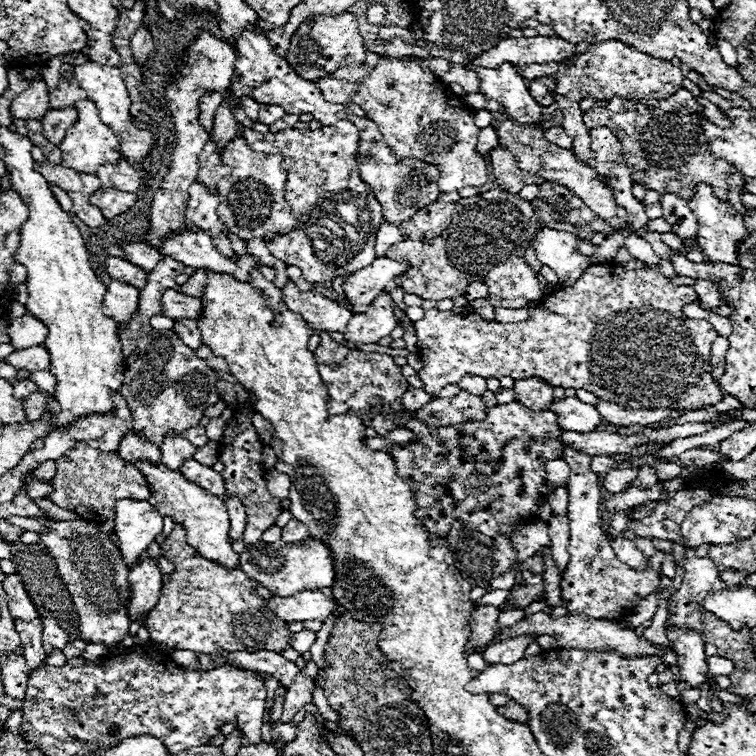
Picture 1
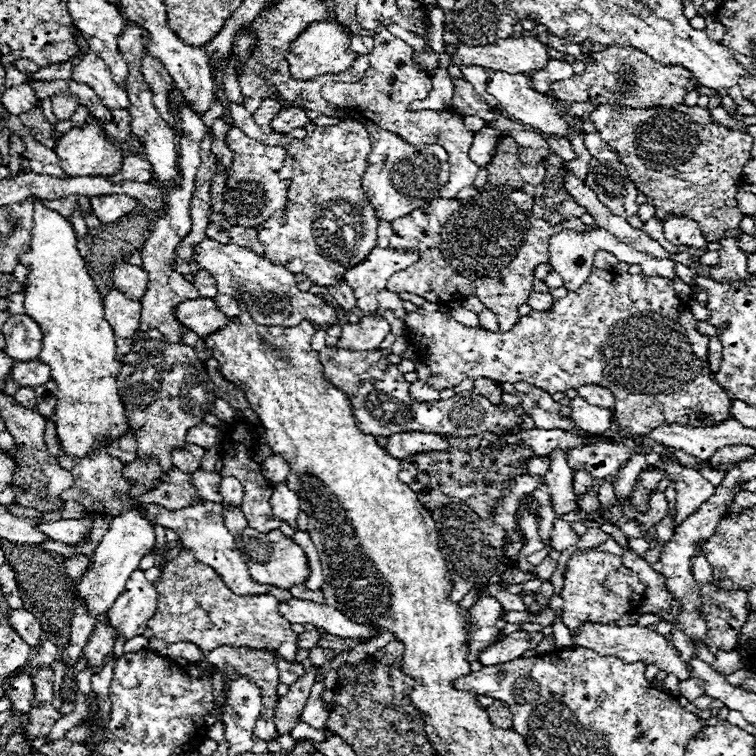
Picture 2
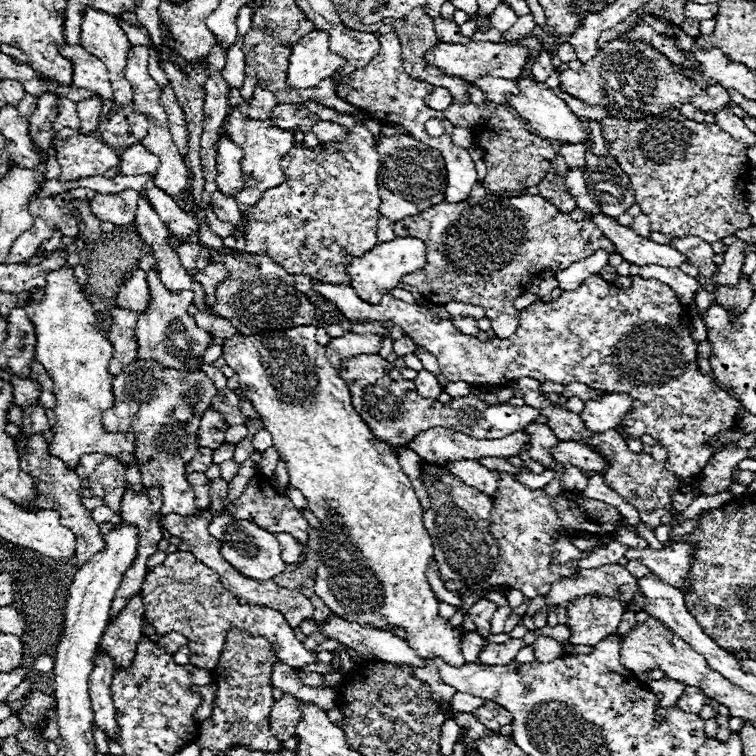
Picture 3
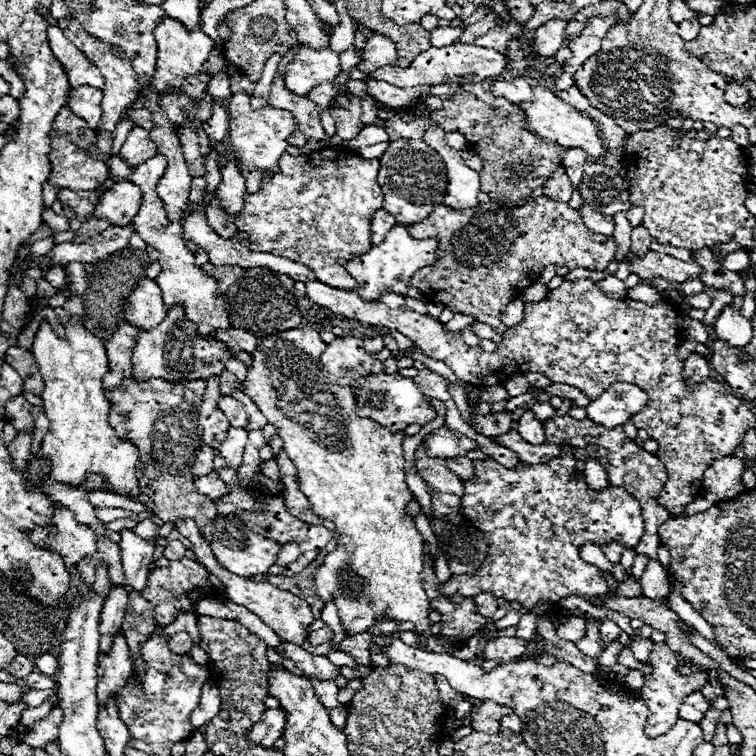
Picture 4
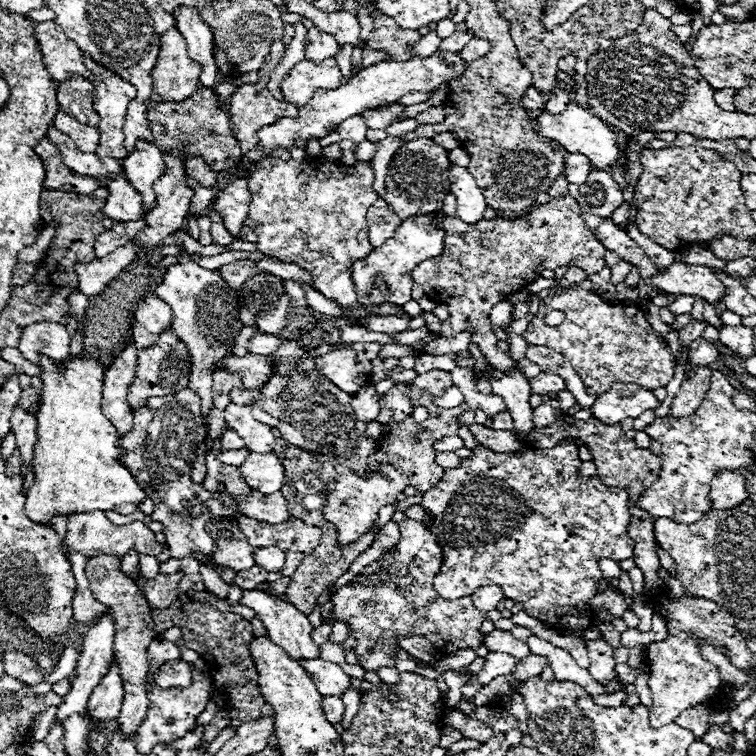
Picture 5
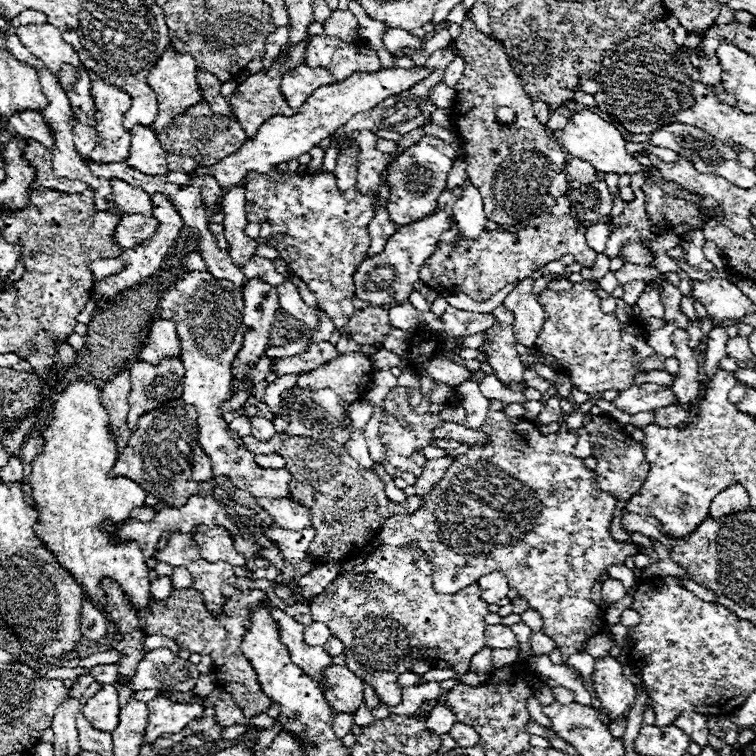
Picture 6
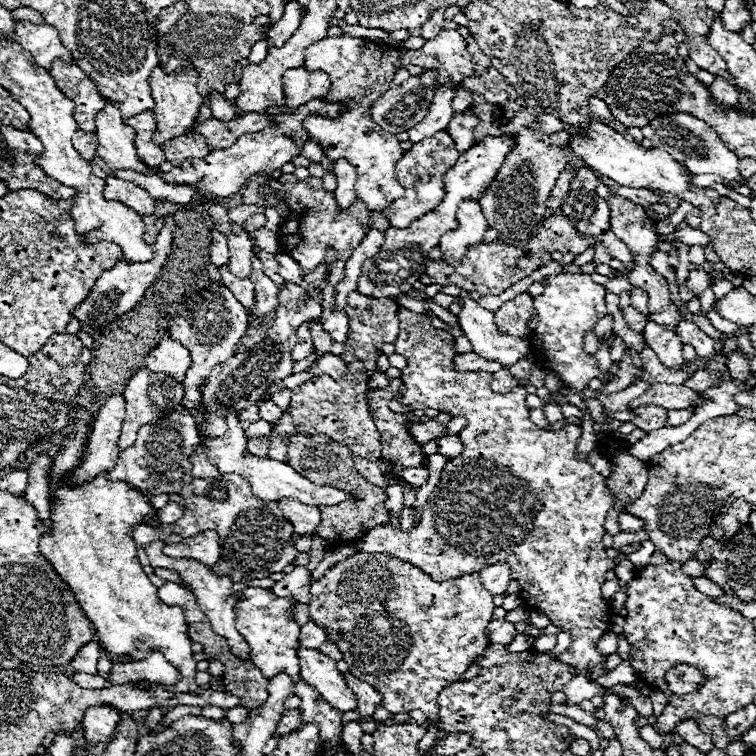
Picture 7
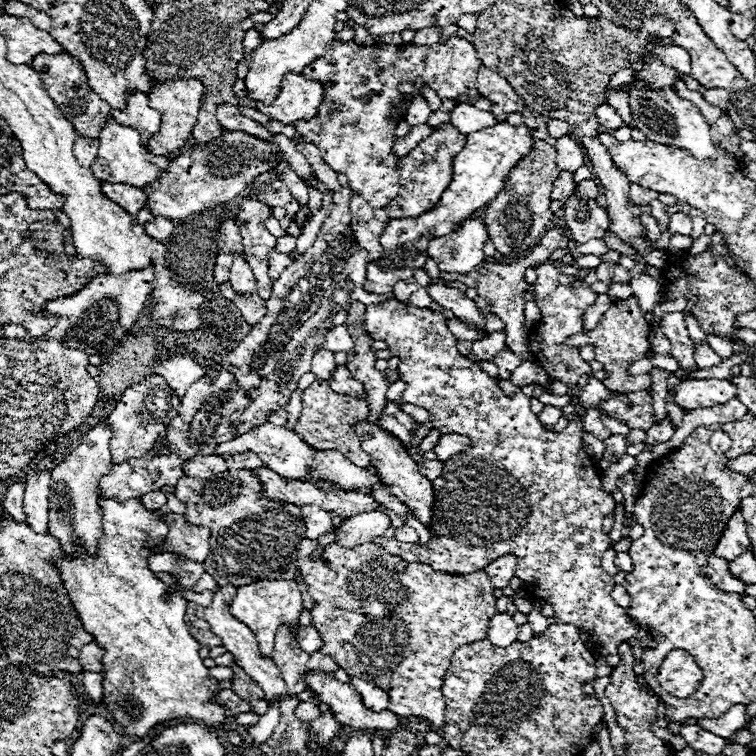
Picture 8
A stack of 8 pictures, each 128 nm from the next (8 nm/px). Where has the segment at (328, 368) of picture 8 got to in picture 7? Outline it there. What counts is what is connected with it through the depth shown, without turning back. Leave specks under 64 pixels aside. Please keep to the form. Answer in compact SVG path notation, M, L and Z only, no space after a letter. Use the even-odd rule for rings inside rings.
M314 320L310 324L310 332L312 332L312 340L314 340L314 346L316 346L316 354L324 354L324 352L330 352L330 346L332 346L332 340L330 340L330 334L322 328L322 324L318 320ZM301 372L297 374L292 374L283 379L283 385L286 388L292 389L302 384L302 382L307 381L310 376L314 376L314 374L312 374L312 372Z

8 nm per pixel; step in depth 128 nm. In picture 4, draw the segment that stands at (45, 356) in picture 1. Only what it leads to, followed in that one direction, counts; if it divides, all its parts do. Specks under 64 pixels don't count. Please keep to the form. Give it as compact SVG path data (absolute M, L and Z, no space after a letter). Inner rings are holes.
M22 394L14 396L14 400L6 402L6 420L16 430L32 430L34 428L34 418L32 418L30 410L32 410L32 404Z

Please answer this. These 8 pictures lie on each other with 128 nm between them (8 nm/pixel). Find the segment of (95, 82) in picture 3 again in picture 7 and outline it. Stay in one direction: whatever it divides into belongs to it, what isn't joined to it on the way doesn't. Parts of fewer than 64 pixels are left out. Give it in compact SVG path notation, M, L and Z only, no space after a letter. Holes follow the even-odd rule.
M16 22L14 30L22 48L28 50L36 58L36 64L40 64L42 68L48 70L56 58L72 62L72 54L60 42L56 28L48 24L36 26L32 22Z

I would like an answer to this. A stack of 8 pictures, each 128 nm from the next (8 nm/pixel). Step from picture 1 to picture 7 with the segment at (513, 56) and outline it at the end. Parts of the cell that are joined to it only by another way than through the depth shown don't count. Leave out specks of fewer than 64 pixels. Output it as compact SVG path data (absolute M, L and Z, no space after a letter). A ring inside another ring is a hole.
M326 98L310 100L310 104L304 104L302 108L296 108L296 112L292 112L292 114L272 116L274 124L270 128L264 128L262 132L240 136L234 142L234 148L216 150L202 160L190 158L180 168L172 168L172 172L162 174L162 178L170 184L190 184L190 186L194 186L196 188L194 206L202 204L202 194L206 194L206 192L214 198L228 198L228 196L236 194L248 182L248 178L252 174L262 174L262 172L272 174L274 170L280 170L286 162L290 162L292 158L300 156L300 150L304 148L304 142L310 138L310 134L302 126L306 116L318 114L318 116L326 116L326 118L338 118L338 116L342 116L344 110L346 110L344 102L326 102Z

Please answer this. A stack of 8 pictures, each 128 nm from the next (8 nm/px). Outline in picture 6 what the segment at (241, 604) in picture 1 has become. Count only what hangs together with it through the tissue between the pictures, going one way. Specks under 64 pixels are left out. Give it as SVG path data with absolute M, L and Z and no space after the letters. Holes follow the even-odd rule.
M158 576L156 580L150 582L150 596L152 600L166 600L166 596L170 596L172 592L172 580L168 576ZM332 664L330 668L324 668L324 692L326 700L330 700L330 706L338 712L356 712L356 708L364 700L362 680L354 676L346 666Z

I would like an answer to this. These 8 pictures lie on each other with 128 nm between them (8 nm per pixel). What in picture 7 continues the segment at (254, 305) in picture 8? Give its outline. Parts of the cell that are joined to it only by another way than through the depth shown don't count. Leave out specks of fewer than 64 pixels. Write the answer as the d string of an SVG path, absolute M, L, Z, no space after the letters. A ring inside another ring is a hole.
M224 264L220 270L220 276L222 276L222 280L224 280L224 286L236 296L236 300L244 306L244 308L252 308L252 304L254 304L254 284L252 284L252 280L242 280L242 278L238 278L238 276L234 276L230 270L228 270L228 266Z

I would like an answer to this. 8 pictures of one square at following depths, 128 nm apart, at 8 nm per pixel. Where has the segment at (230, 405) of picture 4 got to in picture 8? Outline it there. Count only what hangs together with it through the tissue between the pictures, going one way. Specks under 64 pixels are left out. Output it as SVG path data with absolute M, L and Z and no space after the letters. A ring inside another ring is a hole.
M266 422L258 428L252 428L250 432L220 444L216 448L216 454L220 456L232 456L232 454L240 454L240 452L256 452L262 462L266 466L270 466L274 472L286 478L312 478L312 480L320 480L324 486L336 486L338 490L352 490L352 488L372 488L372 484L376 484L378 480L366 472L364 468L354 466L346 456L342 456L336 450L330 452L322 452L322 450L314 450L308 444L302 442L302 437L296 432L290 432L282 426L276 426Z

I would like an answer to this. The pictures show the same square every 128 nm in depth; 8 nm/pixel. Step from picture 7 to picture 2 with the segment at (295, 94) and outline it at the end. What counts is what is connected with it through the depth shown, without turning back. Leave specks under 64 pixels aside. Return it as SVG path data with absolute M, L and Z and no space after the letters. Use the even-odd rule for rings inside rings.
M324 20L324 22L314 22L306 28L306 32L302 32L292 44L290 44L290 52L288 52L288 66L290 66L290 74L296 80L310 80L314 76L322 76L322 74L336 74L336 72L344 72L348 68L352 68L352 64L356 62L358 54L352 52L350 48L350 28L346 24L340 24L336 20Z

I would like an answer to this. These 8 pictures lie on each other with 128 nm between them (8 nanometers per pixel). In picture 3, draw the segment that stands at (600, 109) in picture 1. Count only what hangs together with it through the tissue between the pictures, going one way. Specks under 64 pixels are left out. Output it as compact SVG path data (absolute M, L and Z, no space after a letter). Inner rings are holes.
M670 108L662 110L658 116L646 116L640 120L618 120L616 116L608 116L608 120L602 122L602 136L606 140L606 150L616 156L618 164L630 176L636 192L636 204L640 204L642 212L650 218L650 230L662 232L668 238L692 234L706 242L716 242L750 226L750 216L744 206L744 186L750 176L750 160L746 158L748 146L734 140L716 124L688 120L680 114L680 110Z

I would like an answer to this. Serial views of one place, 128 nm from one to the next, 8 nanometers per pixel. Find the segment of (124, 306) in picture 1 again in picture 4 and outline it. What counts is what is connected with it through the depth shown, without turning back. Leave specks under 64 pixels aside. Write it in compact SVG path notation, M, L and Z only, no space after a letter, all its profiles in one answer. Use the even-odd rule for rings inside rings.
M124 320L108 340L106 352L108 352L110 372L104 376L104 386L108 392L114 386L122 384L124 378L132 376L132 350L136 346L136 336L138 328Z

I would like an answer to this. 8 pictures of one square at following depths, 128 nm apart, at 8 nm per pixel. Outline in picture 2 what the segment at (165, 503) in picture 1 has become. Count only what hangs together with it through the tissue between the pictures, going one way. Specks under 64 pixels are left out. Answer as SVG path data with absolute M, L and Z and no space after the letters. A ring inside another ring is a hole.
M200 500L192 506L186 506L186 508L180 508L180 510L168 510L160 504L146 504L146 512L148 512L148 518L158 524L158 526L164 526L164 528L172 528L180 542L194 552L196 560L200 560L202 564L210 564L210 568L214 568L222 580L226 582L226 586L236 592L236 594L272 594L278 602L282 600L290 600L292 594L288 590L280 590L280 588L270 588L270 586L262 586L262 584L256 584L250 574L248 574L248 568L246 564L242 562L238 550L236 550L236 542L232 538L232 534L228 532L226 524L224 524L224 508L222 504L214 504L214 502L206 502L206 500Z

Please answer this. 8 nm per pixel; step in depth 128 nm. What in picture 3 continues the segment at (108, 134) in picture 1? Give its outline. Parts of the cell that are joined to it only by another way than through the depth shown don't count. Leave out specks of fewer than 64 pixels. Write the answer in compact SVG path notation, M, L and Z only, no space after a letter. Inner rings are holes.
M62 128L54 136L56 160L62 168L60 182L78 180L86 176L118 176L120 158L104 142L98 142L94 136L78 134L72 128Z

